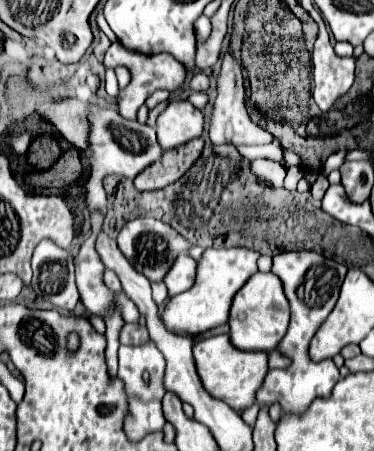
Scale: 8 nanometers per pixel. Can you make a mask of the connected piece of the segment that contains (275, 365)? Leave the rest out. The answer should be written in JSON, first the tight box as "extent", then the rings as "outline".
{"extent":[269,349,290,369],"outline":[[[274,349],[272,353],[269,353],[269,368],[270,369],[284,369],[290,365],[290,359],[284,357],[278,349]]]}

